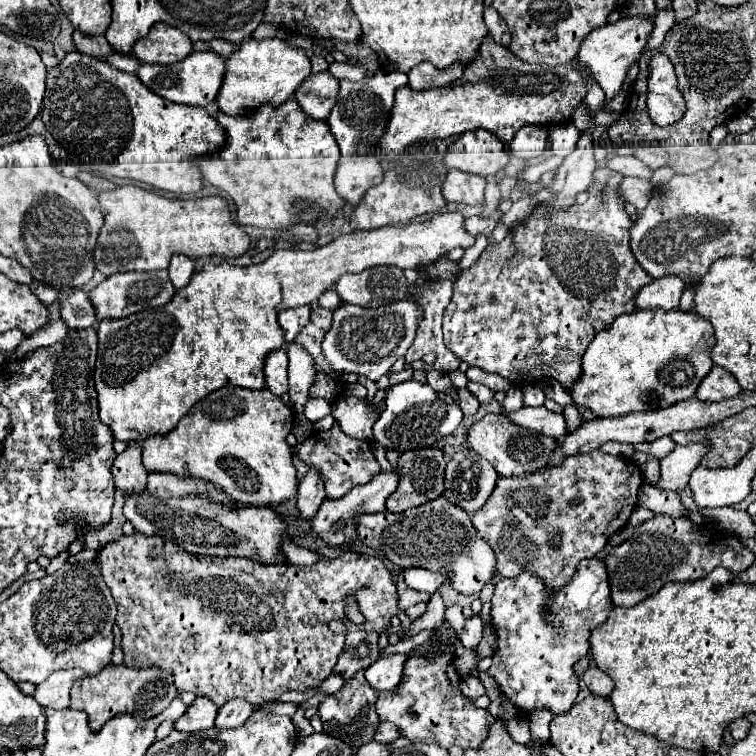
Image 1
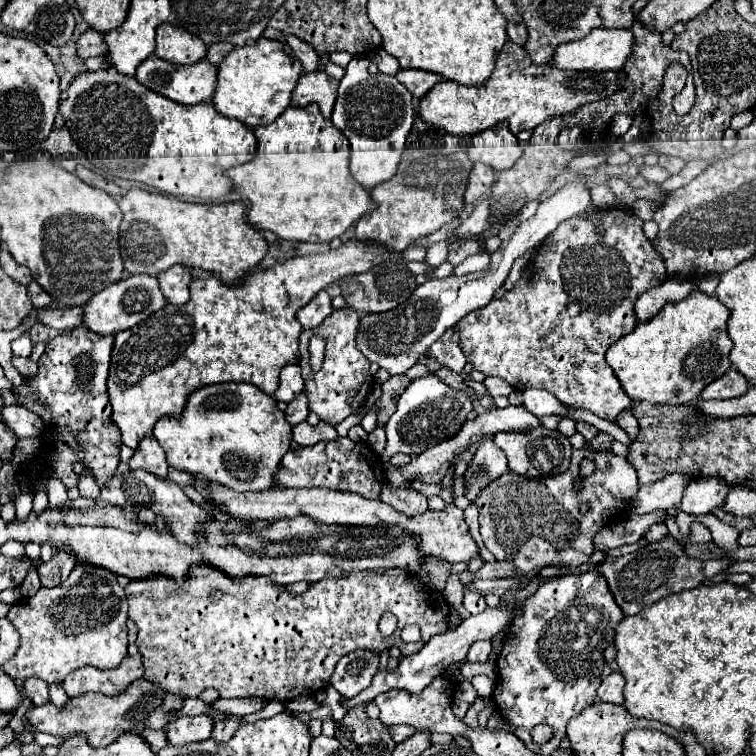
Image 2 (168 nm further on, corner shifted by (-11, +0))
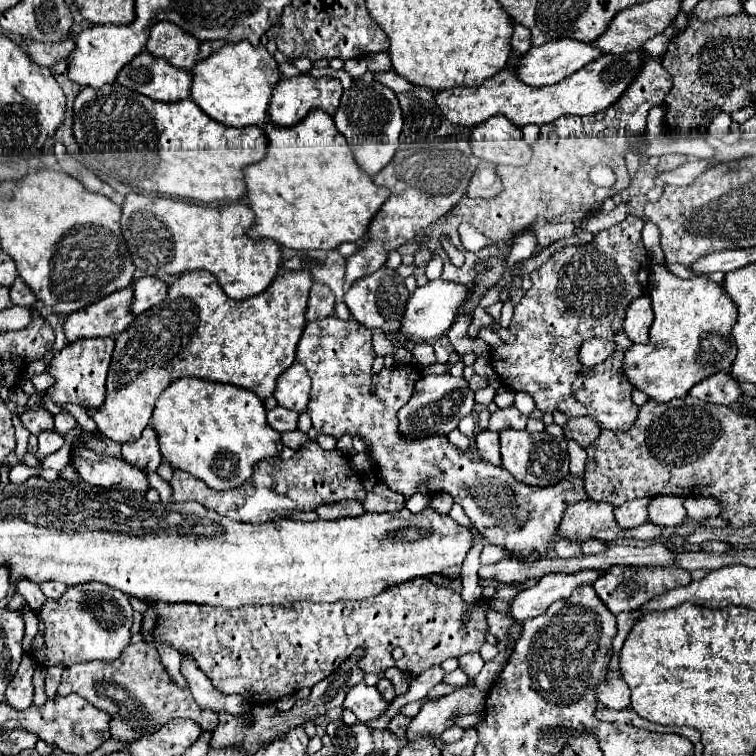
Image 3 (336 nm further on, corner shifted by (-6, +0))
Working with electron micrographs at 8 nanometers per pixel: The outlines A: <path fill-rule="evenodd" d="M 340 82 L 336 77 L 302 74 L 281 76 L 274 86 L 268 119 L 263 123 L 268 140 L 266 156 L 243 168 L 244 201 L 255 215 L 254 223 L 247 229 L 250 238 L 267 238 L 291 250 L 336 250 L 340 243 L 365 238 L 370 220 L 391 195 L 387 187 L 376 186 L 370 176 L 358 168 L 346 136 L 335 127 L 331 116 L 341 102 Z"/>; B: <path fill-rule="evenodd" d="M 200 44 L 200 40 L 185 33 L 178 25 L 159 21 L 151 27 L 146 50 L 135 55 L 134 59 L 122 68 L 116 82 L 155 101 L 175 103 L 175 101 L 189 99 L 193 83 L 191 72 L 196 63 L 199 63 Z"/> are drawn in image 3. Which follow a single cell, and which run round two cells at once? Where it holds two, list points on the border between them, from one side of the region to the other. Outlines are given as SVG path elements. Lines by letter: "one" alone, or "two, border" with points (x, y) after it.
A: two, border (331, 115), (321, 109), (312, 109), (300, 121), (290, 126), (276, 125), (267, 119)
B: two, border (145, 50), (148, 50), (155, 56), (164, 58), (177, 68), (190, 72)

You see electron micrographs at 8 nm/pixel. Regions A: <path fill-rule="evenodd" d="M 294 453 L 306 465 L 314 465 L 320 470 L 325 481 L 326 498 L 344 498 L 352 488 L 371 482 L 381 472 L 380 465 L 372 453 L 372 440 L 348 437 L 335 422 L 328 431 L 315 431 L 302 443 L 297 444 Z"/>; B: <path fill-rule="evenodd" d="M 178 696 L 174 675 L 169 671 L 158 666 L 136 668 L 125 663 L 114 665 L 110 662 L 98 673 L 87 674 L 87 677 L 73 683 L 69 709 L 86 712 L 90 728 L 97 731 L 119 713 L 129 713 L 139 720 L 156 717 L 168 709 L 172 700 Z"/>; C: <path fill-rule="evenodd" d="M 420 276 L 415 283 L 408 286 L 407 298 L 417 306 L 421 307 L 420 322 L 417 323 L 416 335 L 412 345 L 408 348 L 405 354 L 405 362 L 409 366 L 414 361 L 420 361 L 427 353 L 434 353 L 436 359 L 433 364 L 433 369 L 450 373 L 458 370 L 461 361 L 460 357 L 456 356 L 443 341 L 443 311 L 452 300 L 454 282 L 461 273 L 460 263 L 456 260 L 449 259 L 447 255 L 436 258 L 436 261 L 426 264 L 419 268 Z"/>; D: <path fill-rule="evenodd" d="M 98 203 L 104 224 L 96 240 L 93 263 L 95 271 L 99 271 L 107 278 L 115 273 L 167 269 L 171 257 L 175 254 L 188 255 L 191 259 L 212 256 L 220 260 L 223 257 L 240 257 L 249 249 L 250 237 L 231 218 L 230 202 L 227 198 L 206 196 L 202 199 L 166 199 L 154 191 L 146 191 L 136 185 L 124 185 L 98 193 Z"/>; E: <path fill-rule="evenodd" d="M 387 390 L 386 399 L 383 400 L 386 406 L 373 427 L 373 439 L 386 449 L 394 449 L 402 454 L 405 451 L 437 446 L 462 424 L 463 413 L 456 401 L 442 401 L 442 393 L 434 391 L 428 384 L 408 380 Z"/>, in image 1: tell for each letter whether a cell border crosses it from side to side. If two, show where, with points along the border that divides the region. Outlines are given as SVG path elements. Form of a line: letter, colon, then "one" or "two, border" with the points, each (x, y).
A: one
B: one
C: one
D: one
E: one

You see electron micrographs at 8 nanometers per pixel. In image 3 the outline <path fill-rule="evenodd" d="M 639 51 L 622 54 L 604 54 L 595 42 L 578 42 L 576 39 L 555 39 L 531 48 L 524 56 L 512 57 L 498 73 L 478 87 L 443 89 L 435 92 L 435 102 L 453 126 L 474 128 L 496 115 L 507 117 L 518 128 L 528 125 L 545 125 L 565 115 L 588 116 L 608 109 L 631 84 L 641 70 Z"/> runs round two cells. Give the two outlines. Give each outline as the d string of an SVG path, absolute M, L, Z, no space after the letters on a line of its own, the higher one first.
M569 38L555 39L544 43L544 45L531 48L524 56L518 57L517 73L523 83L528 85L536 87L552 85L562 81L568 75L576 73L585 65L593 63L595 59L599 59L602 55L604 55L602 49L595 45L595 42L578 42L576 39Z
M639 51L604 54L558 83L536 87L523 83L517 73L518 59L512 57L509 64L478 87L454 87L436 91L435 102L453 126L474 128L496 115L507 117L518 128L526 125L542 126L565 115L588 116L608 109L641 70L641 59Z

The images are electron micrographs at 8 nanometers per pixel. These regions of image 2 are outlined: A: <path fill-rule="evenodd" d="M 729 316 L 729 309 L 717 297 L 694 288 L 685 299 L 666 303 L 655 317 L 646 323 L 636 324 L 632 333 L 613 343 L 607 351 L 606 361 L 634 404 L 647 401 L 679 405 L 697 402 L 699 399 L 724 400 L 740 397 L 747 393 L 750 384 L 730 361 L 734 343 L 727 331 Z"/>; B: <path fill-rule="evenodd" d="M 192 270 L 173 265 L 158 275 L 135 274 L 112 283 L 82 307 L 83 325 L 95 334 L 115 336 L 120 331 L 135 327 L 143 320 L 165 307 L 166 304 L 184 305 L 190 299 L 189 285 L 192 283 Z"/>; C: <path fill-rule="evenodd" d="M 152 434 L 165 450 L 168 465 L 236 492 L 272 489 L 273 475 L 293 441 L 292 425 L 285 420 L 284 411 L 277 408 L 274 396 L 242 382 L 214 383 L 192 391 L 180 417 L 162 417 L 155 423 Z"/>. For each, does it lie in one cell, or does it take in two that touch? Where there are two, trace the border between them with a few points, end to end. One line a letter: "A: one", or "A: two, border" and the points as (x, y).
A: two, border (732, 368), (729, 368), (709, 383), (700, 392), (699, 398)
B: two, border (156, 275), (158, 287), (166, 303)
C: one

